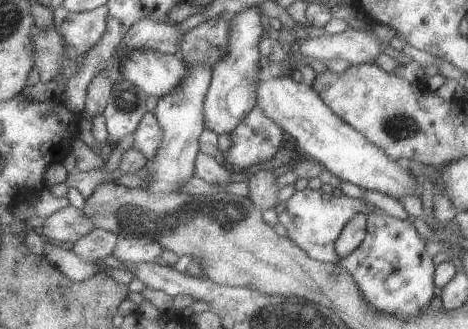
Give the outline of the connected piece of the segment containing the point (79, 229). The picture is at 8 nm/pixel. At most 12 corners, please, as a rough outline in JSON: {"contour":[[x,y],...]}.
{"contour":[[69,206],[46,219],[43,237],[77,244],[96,228]]}

